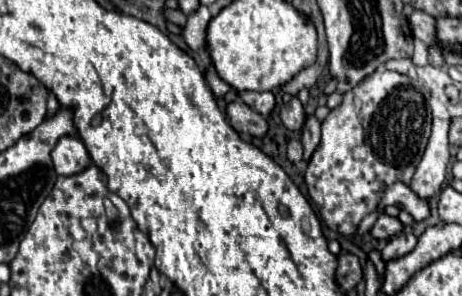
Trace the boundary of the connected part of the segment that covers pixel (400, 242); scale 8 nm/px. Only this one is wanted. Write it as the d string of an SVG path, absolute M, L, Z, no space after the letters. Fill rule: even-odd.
M405 230L405 232L393 236L393 238L385 244L385 248L381 250L381 258L383 258L385 262L395 260L395 258L401 258L401 256L409 254L409 252L415 248L415 244L417 244L415 234L413 234L411 230Z

